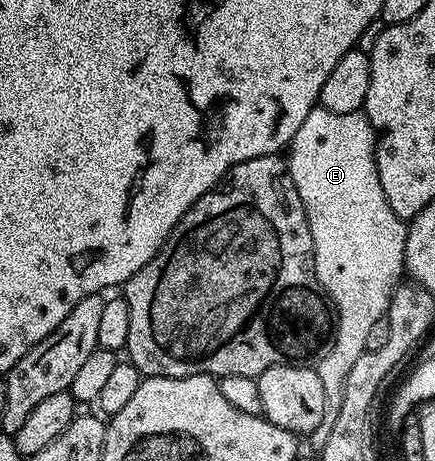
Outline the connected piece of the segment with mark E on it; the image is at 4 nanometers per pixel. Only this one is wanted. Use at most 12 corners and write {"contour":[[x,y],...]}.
{"contour":[[361,110],[307,112],[287,147],[335,311],[315,366],[328,431],[402,281],[407,222]]}

